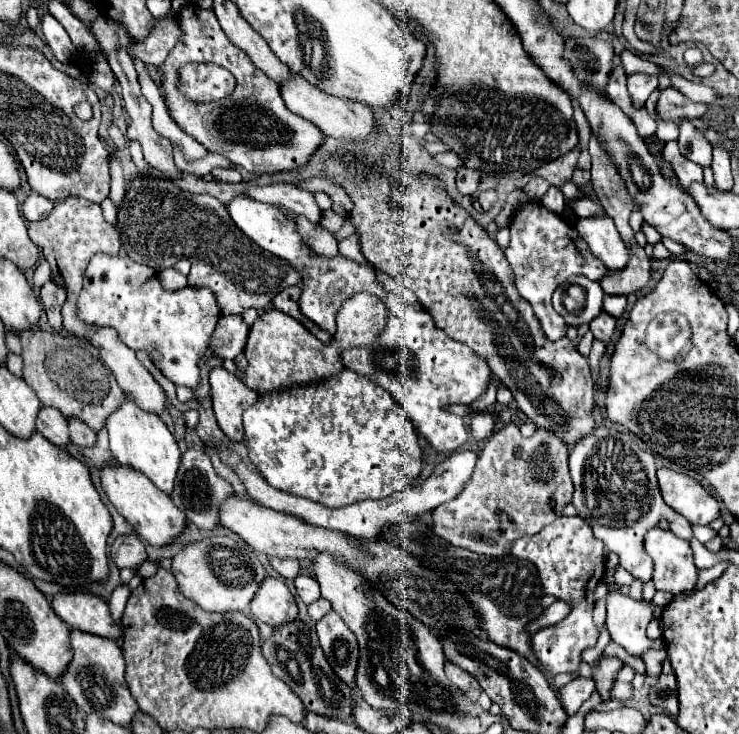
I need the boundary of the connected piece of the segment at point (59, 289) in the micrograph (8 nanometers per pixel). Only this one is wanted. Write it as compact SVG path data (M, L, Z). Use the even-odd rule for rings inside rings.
M47 281L41 287L41 303L49 317L49 325L53 329L61 329L61 307L67 299L67 287L57 285L55 281Z

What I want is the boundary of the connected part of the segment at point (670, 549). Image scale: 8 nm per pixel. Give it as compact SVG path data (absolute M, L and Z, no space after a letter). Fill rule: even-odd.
M653 527L647 531L645 535L645 551L649 553L649 557L653 559L653 583L659 591L667 591L671 595L683 593L683 591L691 591L697 585L697 573L699 569L693 563L693 553L687 541L675 537L671 531L661 529L661 527Z

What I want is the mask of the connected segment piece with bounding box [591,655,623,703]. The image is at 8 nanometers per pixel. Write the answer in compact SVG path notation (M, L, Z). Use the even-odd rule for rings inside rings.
M605 655L599 657L597 667L591 667L591 671L593 671L591 679L595 681L595 691L601 695L603 703L611 701L611 689L613 689L613 683L615 683L615 675L621 667L623 667L621 659L605 657Z

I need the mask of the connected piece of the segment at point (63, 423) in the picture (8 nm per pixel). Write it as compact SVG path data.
M41 407L37 417L37 431L51 441L55 447L65 449L69 445L69 431L67 431L67 419L59 413L59 409L53 407Z

